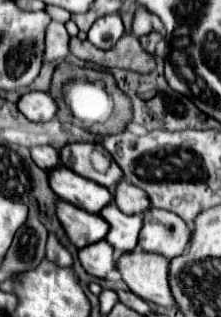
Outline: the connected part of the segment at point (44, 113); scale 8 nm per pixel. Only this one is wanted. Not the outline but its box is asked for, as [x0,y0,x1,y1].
[16,91,56,121]

